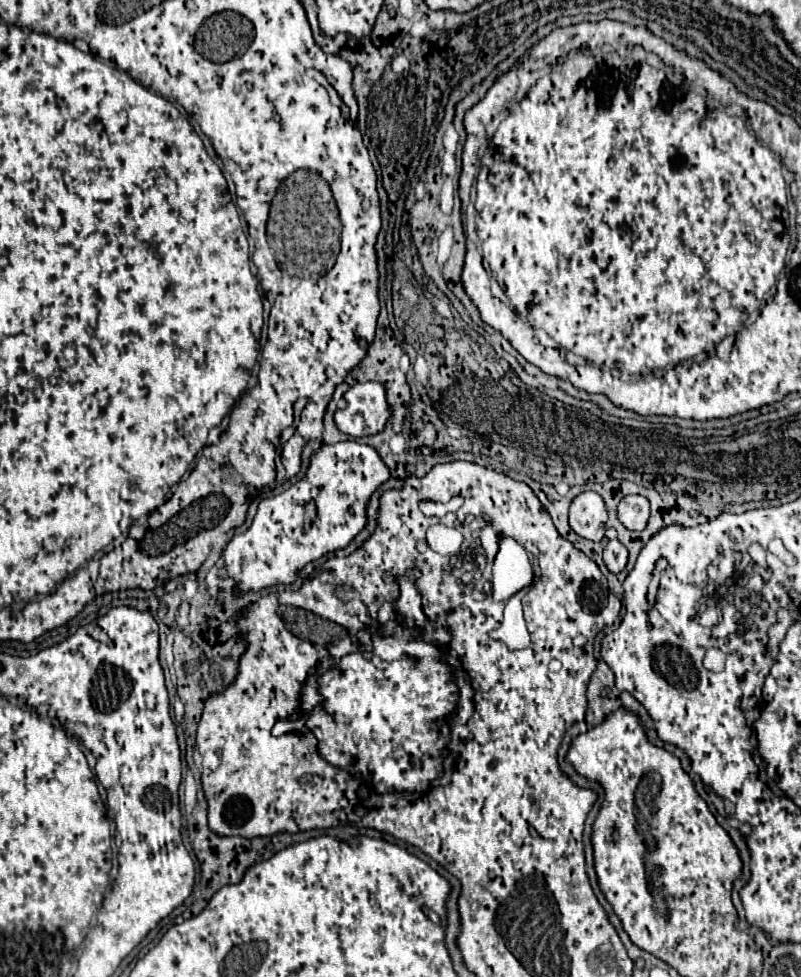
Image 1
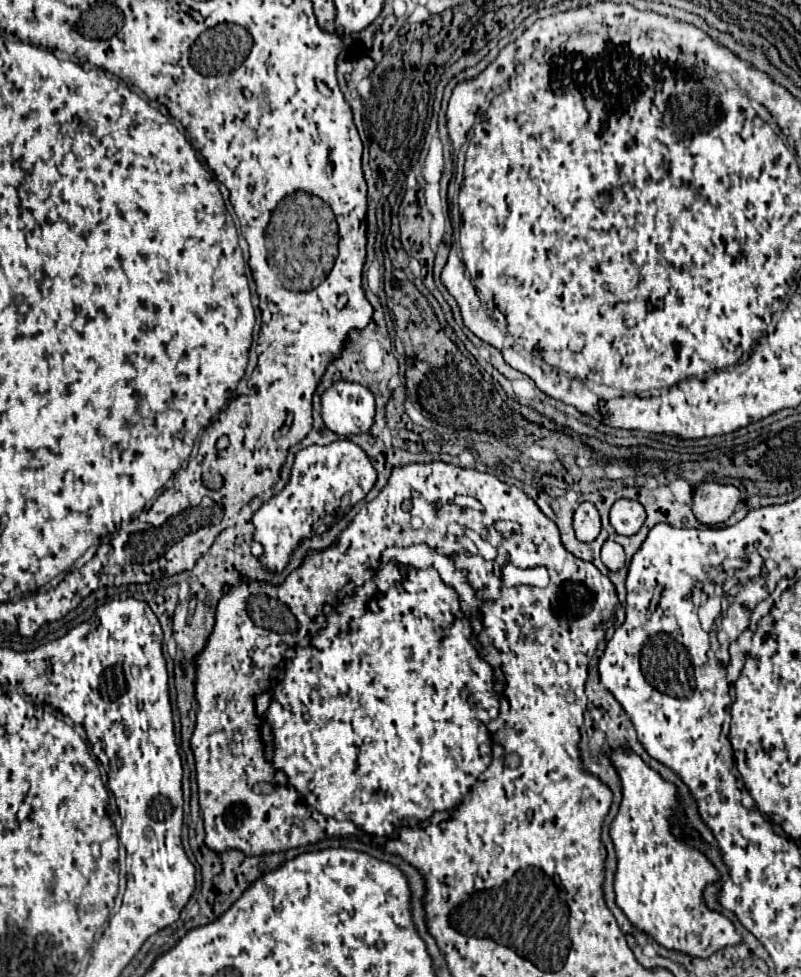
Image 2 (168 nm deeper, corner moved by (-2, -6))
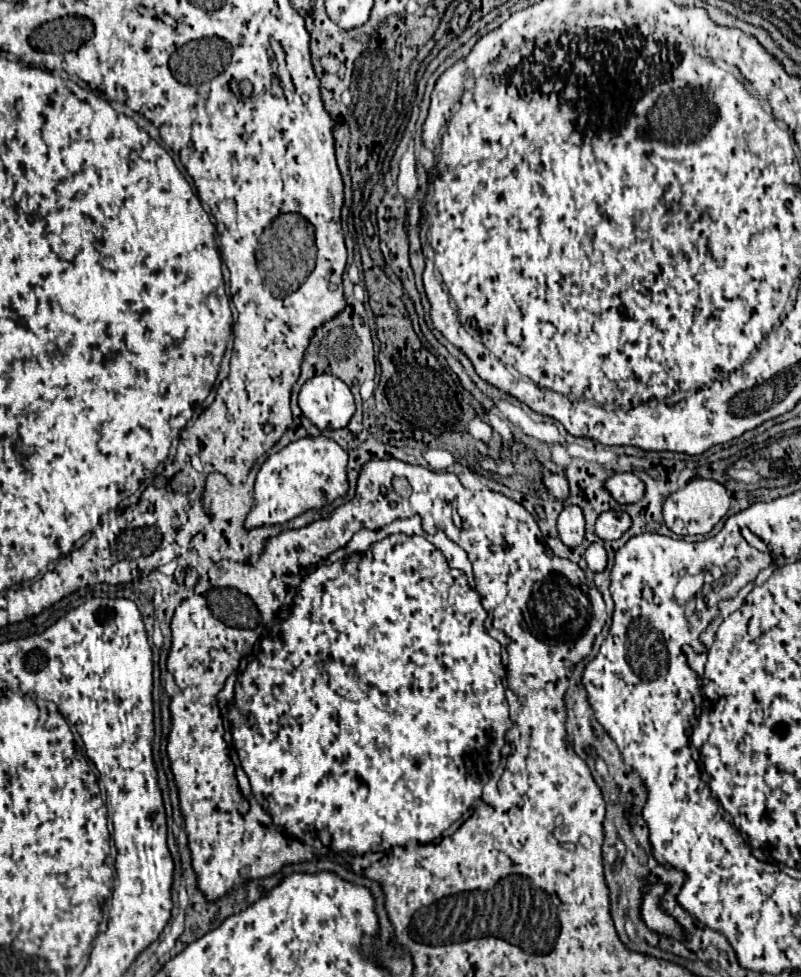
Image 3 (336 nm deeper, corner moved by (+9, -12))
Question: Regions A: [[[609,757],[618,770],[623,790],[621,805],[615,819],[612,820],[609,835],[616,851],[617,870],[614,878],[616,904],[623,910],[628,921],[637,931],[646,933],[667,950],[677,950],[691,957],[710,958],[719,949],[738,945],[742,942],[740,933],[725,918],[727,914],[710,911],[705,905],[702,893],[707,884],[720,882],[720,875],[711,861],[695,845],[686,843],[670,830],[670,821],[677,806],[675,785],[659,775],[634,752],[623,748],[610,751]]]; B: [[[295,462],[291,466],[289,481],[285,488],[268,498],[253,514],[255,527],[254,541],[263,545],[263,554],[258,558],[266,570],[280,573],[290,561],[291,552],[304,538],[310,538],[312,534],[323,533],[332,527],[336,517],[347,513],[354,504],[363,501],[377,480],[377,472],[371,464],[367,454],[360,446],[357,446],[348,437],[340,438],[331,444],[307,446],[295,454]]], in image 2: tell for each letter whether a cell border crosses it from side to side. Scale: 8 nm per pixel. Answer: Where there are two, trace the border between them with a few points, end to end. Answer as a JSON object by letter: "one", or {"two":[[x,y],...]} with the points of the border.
{"A":"one","B":"one"}

